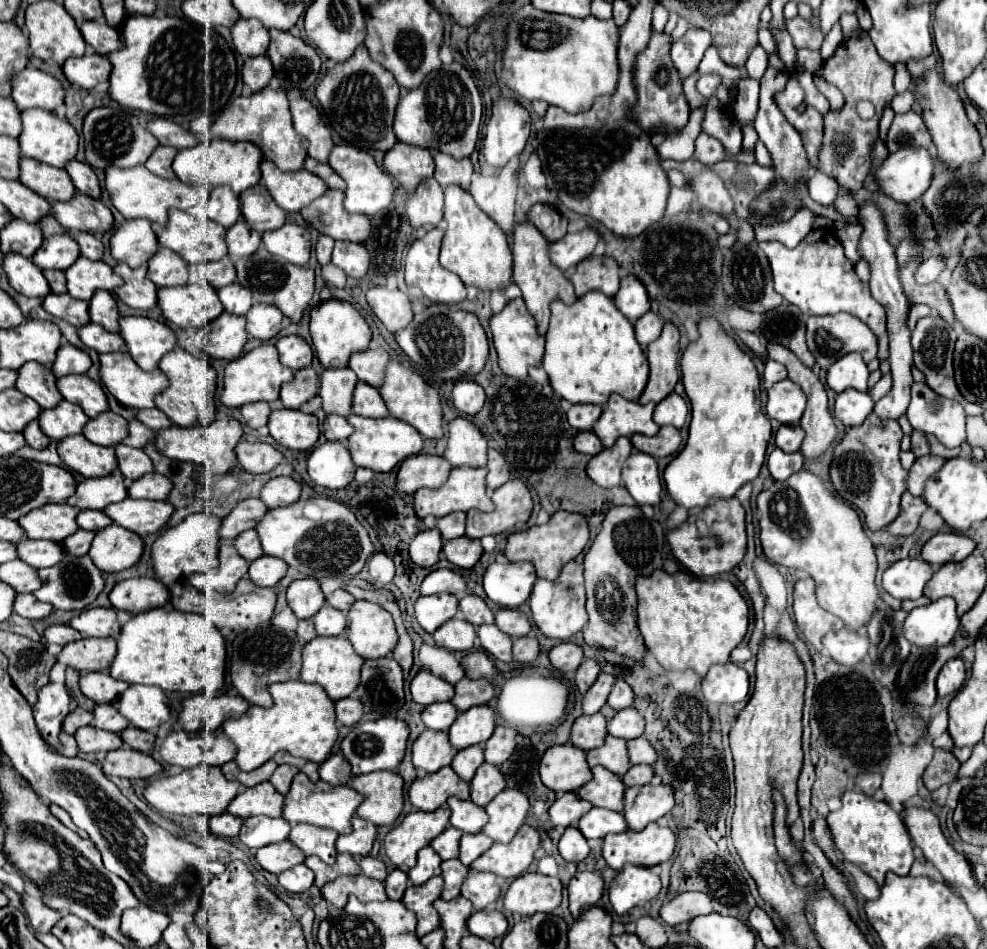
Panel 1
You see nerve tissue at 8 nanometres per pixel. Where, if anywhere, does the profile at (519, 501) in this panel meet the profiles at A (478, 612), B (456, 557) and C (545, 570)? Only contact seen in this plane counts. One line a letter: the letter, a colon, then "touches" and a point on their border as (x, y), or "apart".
A: apart
B: touches (471, 537)
C: touches (514, 530)

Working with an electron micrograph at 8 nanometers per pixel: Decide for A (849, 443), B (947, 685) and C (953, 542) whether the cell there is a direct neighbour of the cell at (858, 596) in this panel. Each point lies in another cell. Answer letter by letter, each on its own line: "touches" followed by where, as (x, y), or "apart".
A: touches (847, 502)
B: apart
C: apart

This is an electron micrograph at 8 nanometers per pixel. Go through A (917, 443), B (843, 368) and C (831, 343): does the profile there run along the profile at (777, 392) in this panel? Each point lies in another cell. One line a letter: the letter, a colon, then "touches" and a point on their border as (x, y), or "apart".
A: apart
B: apart
C: apart

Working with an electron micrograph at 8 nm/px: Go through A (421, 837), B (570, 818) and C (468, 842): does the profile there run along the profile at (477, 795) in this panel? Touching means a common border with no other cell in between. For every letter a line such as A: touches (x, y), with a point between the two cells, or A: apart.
A: apart
B: apart
C: apart

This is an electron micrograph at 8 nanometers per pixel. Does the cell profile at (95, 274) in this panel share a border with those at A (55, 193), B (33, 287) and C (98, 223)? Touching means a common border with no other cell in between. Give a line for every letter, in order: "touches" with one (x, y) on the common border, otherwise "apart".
A: apart
B: apart
C: apart

